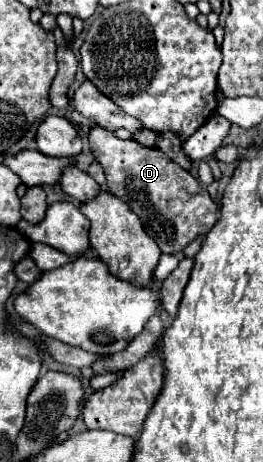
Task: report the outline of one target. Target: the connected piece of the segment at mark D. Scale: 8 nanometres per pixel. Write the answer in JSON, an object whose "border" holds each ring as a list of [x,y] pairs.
{"border":[[[93,128],[89,132],[89,146],[105,170],[107,190],[131,206],[161,252],[183,252],[189,242],[193,242],[199,234],[205,234],[217,222],[217,204],[211,200],[207,188],[201,186],[187,170],[171,162],[159,148],[141,146],[133,138],[121,140],[103,128]]]}

